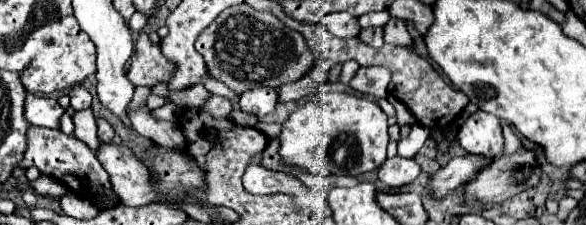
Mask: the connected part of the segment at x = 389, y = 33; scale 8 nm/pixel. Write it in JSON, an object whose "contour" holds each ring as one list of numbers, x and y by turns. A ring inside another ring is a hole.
{"contour":[[390,19,390,23,384,27,384,41,388,45,404,45,404,47,410,47,412,49,412,37,404,25,404,21,400,19]]}

